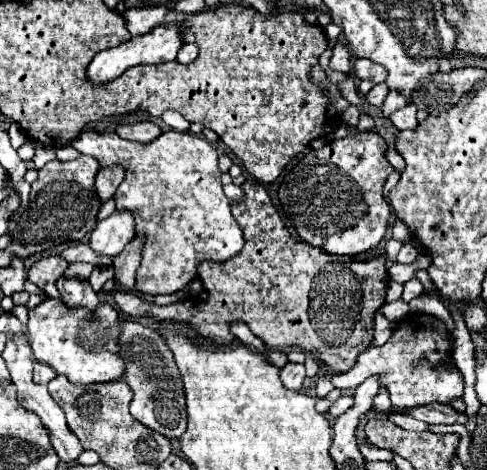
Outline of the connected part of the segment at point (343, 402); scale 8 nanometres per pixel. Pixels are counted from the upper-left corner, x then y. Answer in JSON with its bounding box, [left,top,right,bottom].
[329,396,353,418]

